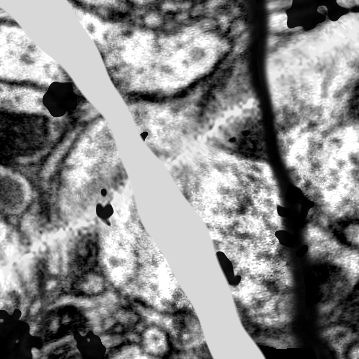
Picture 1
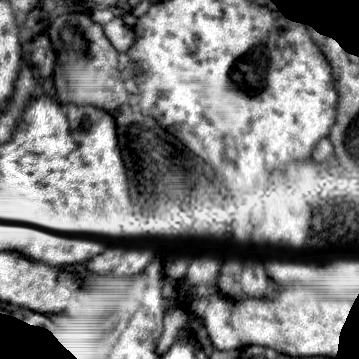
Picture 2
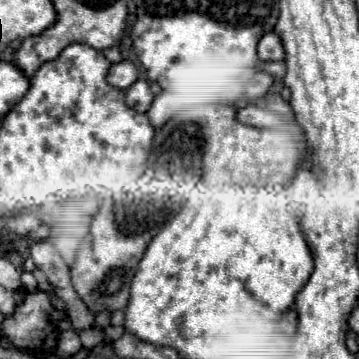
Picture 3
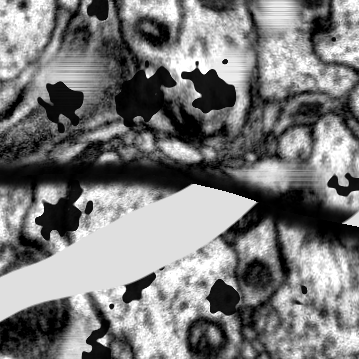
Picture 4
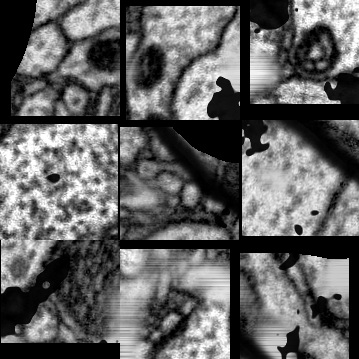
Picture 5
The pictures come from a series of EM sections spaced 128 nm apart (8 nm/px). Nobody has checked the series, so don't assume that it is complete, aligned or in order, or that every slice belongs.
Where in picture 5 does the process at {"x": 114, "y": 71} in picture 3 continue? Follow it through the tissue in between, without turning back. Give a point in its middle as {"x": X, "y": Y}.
{"x": 77, "y": 99}

